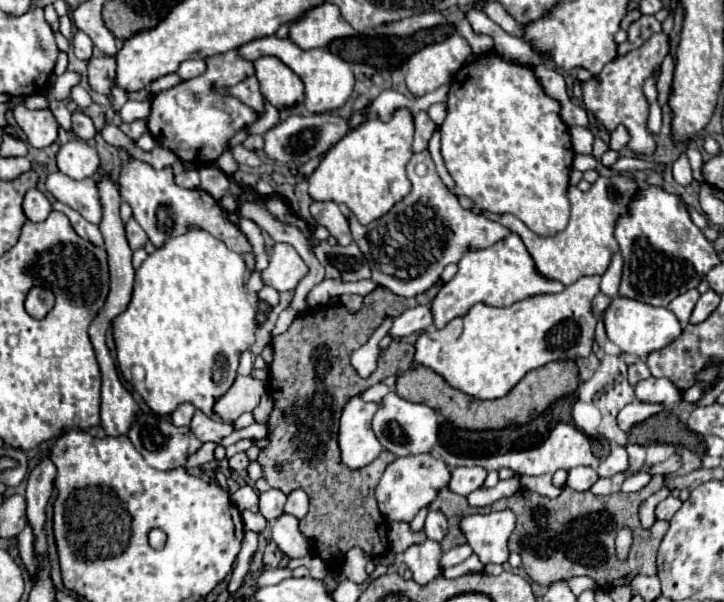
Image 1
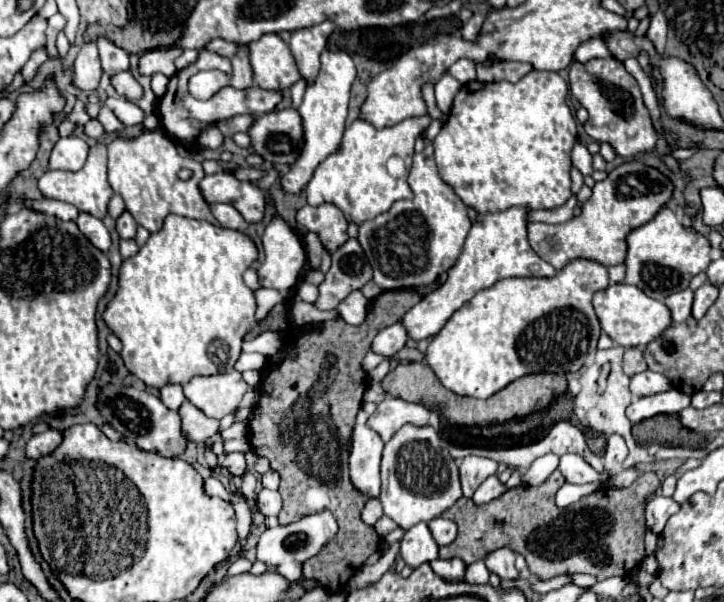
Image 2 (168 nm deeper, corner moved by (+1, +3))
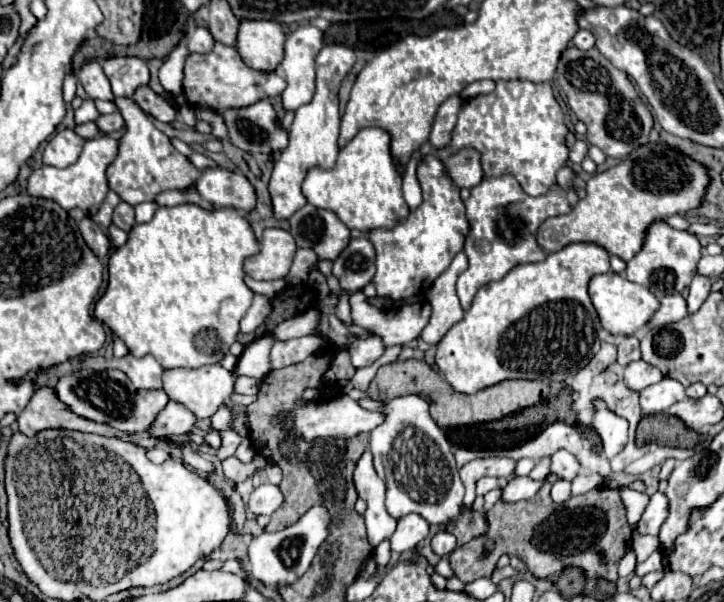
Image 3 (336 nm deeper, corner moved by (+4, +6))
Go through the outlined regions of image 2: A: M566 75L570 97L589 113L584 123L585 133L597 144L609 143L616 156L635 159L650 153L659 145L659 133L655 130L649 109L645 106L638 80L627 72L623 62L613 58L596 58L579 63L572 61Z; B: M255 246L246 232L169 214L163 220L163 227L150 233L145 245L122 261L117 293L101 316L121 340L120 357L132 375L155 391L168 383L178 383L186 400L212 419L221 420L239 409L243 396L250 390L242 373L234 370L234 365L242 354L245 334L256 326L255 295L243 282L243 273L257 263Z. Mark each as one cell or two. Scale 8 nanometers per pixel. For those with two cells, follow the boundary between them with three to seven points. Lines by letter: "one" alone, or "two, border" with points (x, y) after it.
A: one
B: two, border (233, 370), (215, 374), (197, 374), (182, 386)

